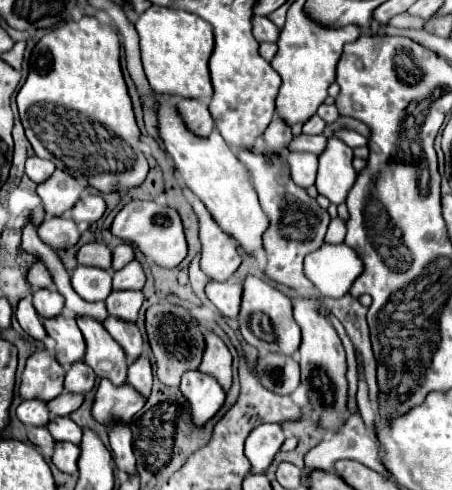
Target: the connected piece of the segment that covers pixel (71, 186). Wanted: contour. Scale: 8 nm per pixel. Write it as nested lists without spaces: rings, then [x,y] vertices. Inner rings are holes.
[[[56,170],[48,180],[38,184],[36,192],[42,198],[48,216],[64,216],[78,202],[84,186],[70,174]]]

